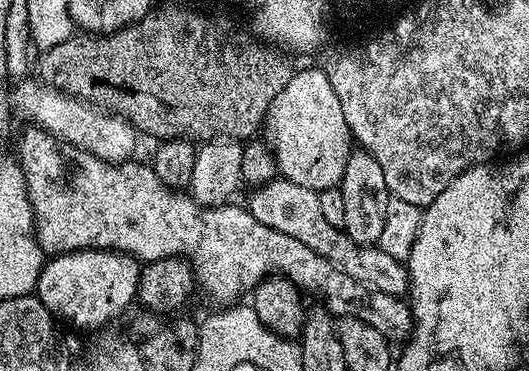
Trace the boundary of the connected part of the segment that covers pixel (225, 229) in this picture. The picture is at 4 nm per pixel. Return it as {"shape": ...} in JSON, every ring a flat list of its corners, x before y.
{"shape":[[43,127,29,128,19,140,17,159,23,167,27,197,35,215,35,237,44,253,106,250,122,252,140,262,181,256,195,269,198,287,204,288,219,306,234,305,238,296,246,297,254,293,255,287,268,276,285,276,298,286,300,293,312,292,315,296,323,296,322,303,336,318,361,318,361,322,369,322,373,330,379,331,384,338,392,342,403,342,410,336,411,306,406,299,381,294,381,290,373,290,365,286,365,282,349,278,345,270,321,258,317,250,309,250,305,242,297,242,297,238,289,238,289,234,281,234,281,230,273,230,257,222,257,218,253,218,253,214,248,212,246,207,239,205,238,208,235,202,228,202,219,208,202,208,190,195,165,187,150,163,108,163,83,148,68,144]]}

